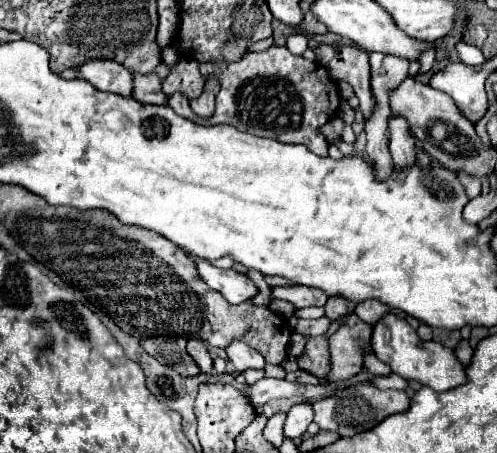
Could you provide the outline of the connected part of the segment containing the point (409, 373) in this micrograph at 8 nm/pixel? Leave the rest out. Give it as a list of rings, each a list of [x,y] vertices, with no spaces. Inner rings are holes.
[[[388,314],[378,324],[374,324],[372,348],[374,348],[376,356],[392,368],[392,372],[396,372],[404,380],[416,380],[422,386],[430,386],[436,392],[452,390],[456,386],[466,384],[466,380],[468,380],[464,366],[456,358],[454,350],[450,350],[438,342],[420,340],[416,330],[408,322],[394,316],[394,314]]]

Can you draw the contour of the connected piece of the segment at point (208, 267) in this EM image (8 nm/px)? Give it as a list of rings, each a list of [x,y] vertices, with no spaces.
[[[196,258],[196,266],[198,266],[198,272],[204,278],[204,282],[212,290],[220,292],[230,304],[242,304],[246,300],[252,300],[258,294],[256,284],[246,274],[238,274],[232,268],[220,270],[200,258]]]

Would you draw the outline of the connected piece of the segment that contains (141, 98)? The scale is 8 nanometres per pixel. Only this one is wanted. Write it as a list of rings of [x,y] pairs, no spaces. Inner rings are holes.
[[[132,74],[134,90],[132,96],[142,104],[166,104],[166,96],[162,92],[162,80],[152,74]]]

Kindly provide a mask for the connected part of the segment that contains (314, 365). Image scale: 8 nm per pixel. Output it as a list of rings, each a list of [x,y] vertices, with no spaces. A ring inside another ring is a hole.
[[[326,336],[308,338],[304,354],[300,358],[296,358],[298,368],[308,370],[310,374],[314,374],[316,378],[320,378],[322,382],[324,382],[326,374],[330,372],[330,352],[328,352],[326,344],[328,344]]]

